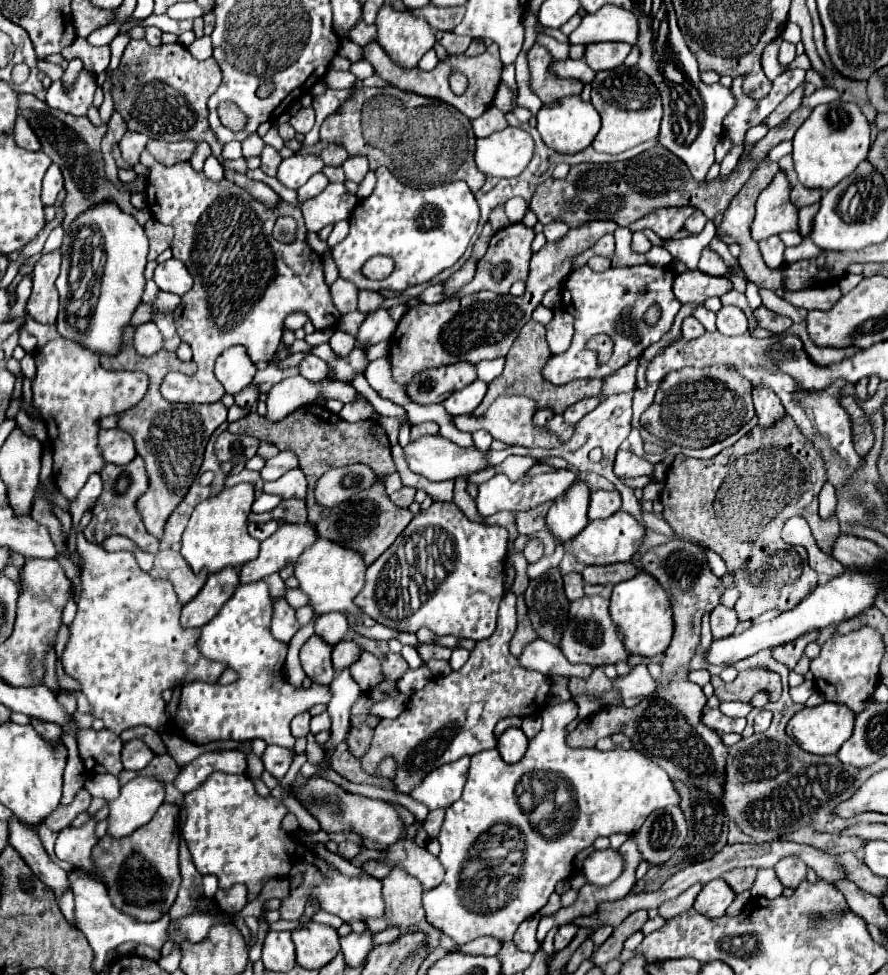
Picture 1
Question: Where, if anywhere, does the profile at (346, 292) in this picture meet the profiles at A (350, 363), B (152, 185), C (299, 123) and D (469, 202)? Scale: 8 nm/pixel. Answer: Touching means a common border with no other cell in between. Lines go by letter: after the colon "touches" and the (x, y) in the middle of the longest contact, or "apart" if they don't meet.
A: apart
B: touches (333, 301)
C: apart
D: touches (350, 282)

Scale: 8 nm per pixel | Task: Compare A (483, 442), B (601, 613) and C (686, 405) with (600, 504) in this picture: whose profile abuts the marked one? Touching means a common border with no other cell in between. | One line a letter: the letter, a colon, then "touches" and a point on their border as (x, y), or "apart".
A: apart
B: apart
C: apart

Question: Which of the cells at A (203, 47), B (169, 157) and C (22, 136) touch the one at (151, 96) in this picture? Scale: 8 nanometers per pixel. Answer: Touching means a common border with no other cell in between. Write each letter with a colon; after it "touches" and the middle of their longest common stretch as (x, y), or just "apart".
A: touches (197, 58)
B: touches (173, 141)
C: apart

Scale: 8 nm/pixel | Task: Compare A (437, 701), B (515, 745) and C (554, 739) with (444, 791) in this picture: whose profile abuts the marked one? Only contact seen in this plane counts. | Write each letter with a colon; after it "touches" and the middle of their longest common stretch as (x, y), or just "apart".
A: touches (436, 768)
B: apart
C: touches (464, 786)

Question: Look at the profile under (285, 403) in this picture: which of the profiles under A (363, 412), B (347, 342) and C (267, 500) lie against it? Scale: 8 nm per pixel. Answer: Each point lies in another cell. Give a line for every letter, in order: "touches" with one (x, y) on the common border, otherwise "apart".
A: touches (353, 399)
B: apart
C: apart

